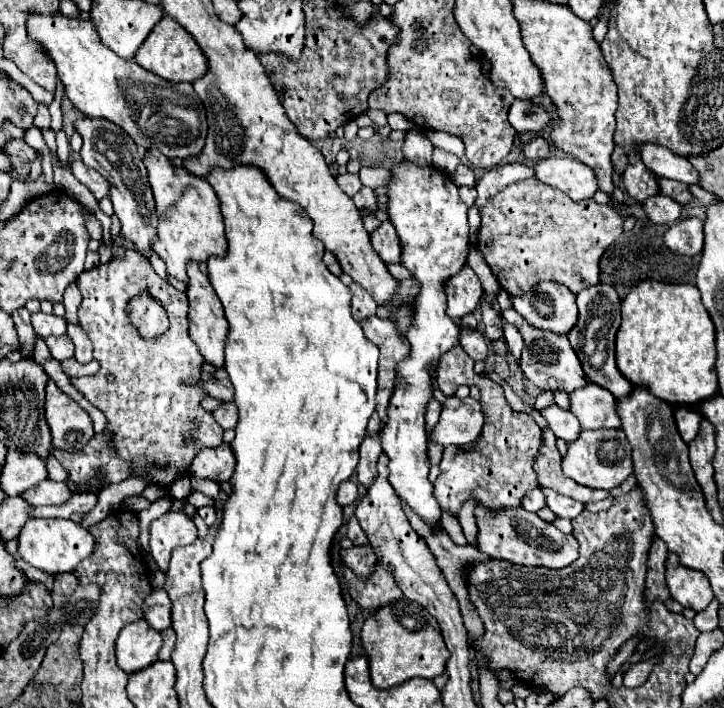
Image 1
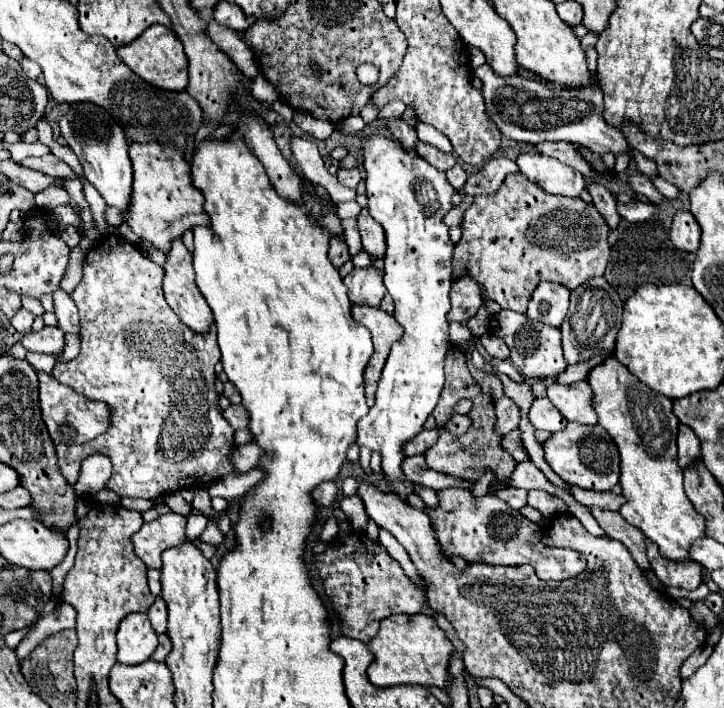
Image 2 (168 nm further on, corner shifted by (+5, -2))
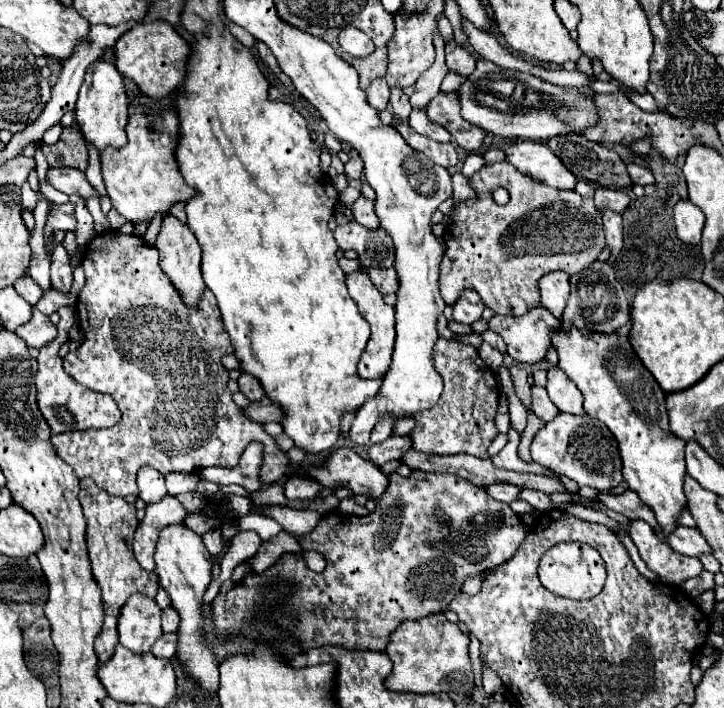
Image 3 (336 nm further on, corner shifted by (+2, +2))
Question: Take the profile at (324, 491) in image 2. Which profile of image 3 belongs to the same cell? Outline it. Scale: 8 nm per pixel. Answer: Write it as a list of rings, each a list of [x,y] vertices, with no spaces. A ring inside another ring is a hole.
[[[290,476],[284,490],[288,500],[312,500],[322,490],[322,486],[306,476]]]

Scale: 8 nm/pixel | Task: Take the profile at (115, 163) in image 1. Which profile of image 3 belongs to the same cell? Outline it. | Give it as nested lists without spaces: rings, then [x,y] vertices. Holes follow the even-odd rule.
[[[96,60],[88,66],[84,74],[84,84],[78,92],[78,102],[76,102],[76,122],[80,124],[84,138],[92,142],[98,150],[106,146],[124,146],[126,144],[126,132],[124,124],[128,122],[128,110],[130,110],[130,98],[124,90],[124,80],[120,72],[116,70],[114,64]]]

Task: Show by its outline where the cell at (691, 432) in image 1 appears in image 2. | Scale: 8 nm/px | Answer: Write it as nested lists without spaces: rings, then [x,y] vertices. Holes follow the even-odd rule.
[[[685,424],[679,426],[679,436],[677,436],[677,446],[679,446],[679,466],[687,468],[691,462],[701,460],[699,452],[699,438],[693,434],[691,428],[687,428]]]

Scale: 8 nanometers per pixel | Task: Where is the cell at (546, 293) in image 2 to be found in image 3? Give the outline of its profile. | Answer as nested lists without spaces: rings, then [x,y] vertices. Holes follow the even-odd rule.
[[[554,270],[542,276],[540,294],[542,294],[542,306],[548,308],[556,318],[562,318],[562,312],[564,312],[568,294],[570,294],[568,274],[562,270]]]

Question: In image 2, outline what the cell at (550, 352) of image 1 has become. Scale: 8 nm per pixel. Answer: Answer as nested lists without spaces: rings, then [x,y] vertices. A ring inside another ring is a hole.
[[[501,310],[491,318],[489,324],[491,332],[499,336],[511,350],[511,362],[517,366],[521,374],[527,378],[557,378],[567,370],[567,362],[563,356],[563,346],[561,346],[561,330],[541,324],[537,320],[529,320],[525,314],[517,314],[513,310]]]

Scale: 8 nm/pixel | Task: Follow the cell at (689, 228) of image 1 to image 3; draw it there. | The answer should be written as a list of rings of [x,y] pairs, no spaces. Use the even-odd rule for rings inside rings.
[[[680,200],[674,206],[674,224],[678,238],[686,244],[700,244],[700,234],[704,228],[704,214],[690,200]]]

